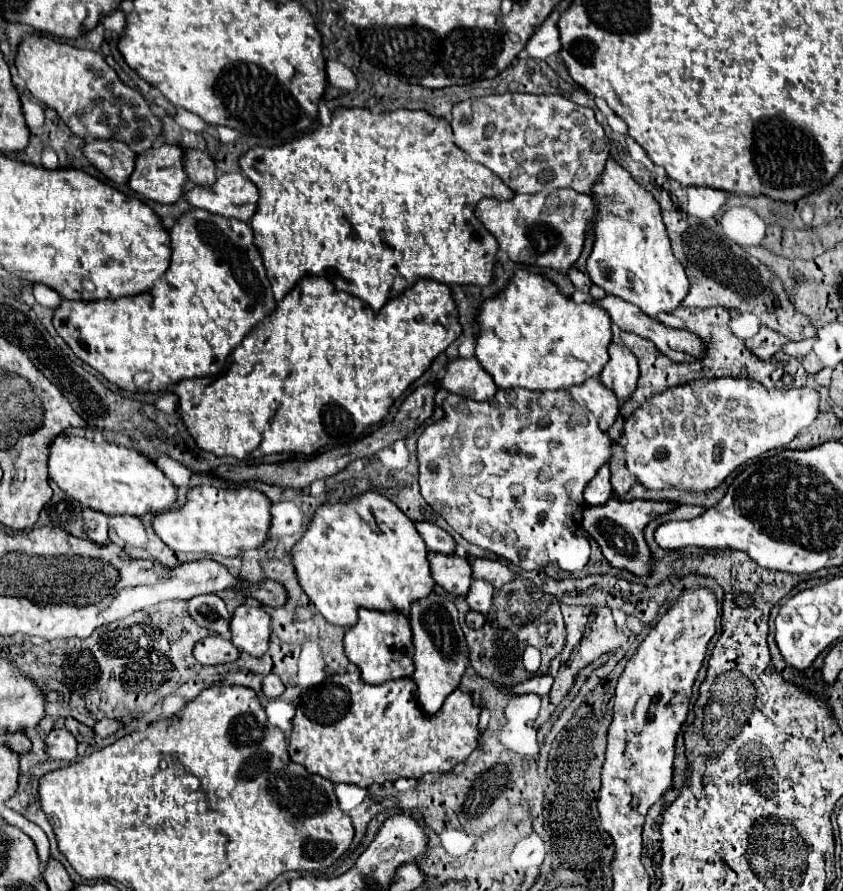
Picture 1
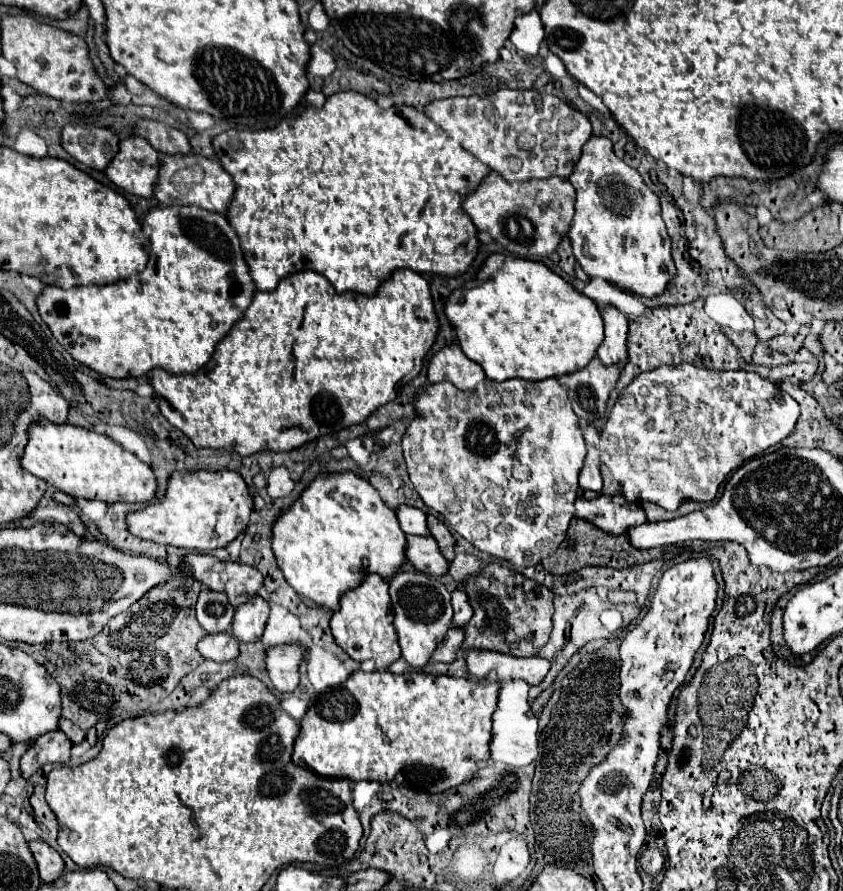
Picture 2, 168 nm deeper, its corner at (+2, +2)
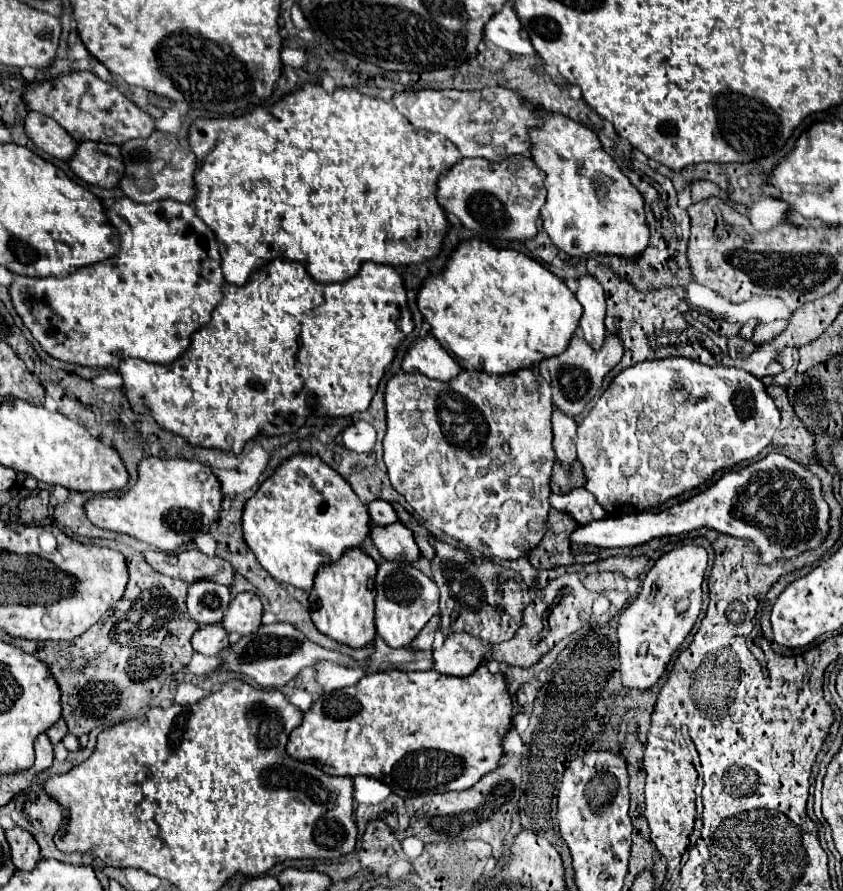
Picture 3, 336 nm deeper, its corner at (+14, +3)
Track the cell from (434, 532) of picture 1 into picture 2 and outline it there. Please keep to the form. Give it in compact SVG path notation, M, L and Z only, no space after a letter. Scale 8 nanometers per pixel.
M400 505L396 509L398 515L398 523L400 529L406 535L428 535L428 527L426 527L426 513L412 507L412 505Z

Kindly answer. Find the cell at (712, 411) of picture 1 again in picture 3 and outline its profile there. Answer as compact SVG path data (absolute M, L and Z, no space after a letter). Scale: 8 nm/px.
M662 358L662 360L646 360L636 366L630 366L628 370L622 370L606 388L606 392L600 396L592 412L584 418L584 422L578 426L578 436L576 436L576 448L578 448L578 460L582 462L584 474L588 478L586 490L596 496L600 506L606 508L608 516L622 516L622 514L634 514L650 508L658 508L670 498L682 496L684 492L690 492L702 484L706 484L718 470L732 468L744 460L752 460L758 456L774 438L776 428L780 426L780 410L776 408L774 400L768 396L766 386L752 376L746 370L740 368L724 368L724 366L704 366L688 358Z

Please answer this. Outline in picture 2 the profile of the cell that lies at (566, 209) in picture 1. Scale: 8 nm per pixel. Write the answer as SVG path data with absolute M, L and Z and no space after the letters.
M490 171L484 181L462 201L462 209L470 215L476 229L486 231L508 253L534 259L536 255L550 255L556 251L560 239L572 221L576 191L568 179L548 177L544 181L504 181L496 171Z

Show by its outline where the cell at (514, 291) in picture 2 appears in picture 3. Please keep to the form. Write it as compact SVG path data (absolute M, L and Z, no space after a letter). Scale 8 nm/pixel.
M478 238L462 242L450 256L444 272L424 282L418 294L418 308L432 326L430 332L434 338L464 370L482 370L498 376L514 374L532 368L546 358L560 356L568 348L582 318L582 304L558 276L522 252L496 250Z

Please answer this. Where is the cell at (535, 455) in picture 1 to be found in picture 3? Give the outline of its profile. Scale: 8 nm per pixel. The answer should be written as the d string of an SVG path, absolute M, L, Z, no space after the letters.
M528 368L524 372L516 372L516 376L492 376L488 372L466 372L464 378L458 378L450 384L444 384L440 380L426 378L422 374L396 374L386 384L386 418L388 418L388 432L384 436L384 462L388 468L390 482L396 492L400 492L408 504L416 510L420 518L424 518L428 524L440 528L448 536L456 538L468 548L474 548L490 558L500 560L518 560L520 556L526 556L532 548L540 544L546 532L548 524L548 510L550 510L550 474L552 466L556 464L556 452L552 446L552 392L548 388L548 382L540 376L538 368Z

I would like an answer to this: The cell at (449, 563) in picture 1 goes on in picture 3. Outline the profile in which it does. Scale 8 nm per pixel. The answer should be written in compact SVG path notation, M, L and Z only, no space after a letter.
M402 522L390 526L372 526L372 542L386 560L414 564L420 558L414 534Z

